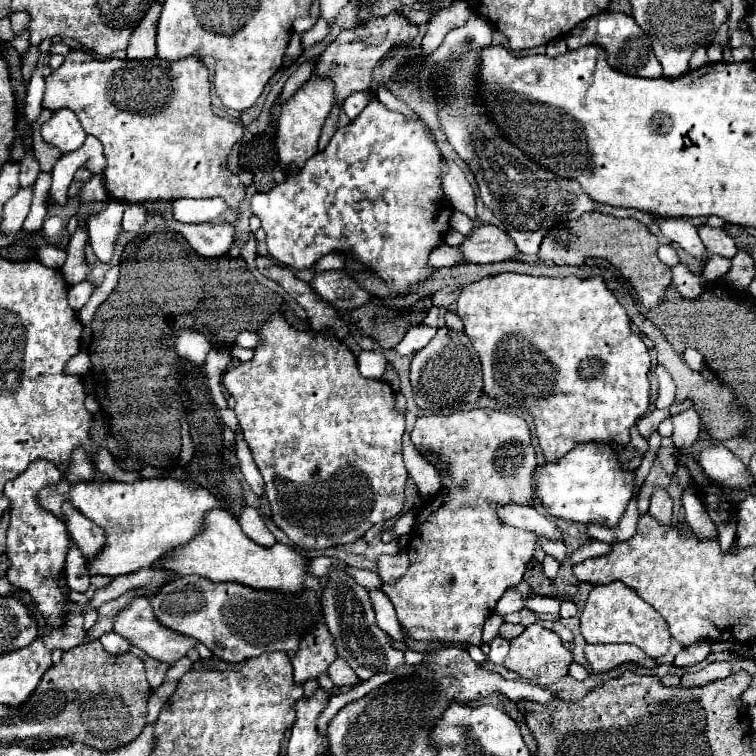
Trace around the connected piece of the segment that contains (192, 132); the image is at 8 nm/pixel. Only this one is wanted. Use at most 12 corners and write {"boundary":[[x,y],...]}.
{"boundary":[[70,51],[44,107],[104,145],[112,199],[244,197],[198,57]]}

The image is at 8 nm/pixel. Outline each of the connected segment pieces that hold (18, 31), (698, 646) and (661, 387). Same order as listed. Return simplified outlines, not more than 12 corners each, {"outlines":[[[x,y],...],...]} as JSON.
{"outlines":[[[26,13],[10,15],[14,35],[22,35],[28,27]],[[694,641],[676,655],[678,667],[704,661],[710,655],[710,641]],[[656,365],[658,397],[656,407],[674,403],[674,381],[670,373]]]}

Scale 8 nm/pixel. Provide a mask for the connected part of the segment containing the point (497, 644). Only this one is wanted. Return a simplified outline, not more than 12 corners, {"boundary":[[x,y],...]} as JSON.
{"boundary":[[502,637],[490,643],[488,659],[494,663],[504,663],[508,641]]}

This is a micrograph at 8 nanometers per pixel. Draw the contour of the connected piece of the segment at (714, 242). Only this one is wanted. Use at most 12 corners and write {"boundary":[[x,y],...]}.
{"boundary":[[700,225],[702,241],[710,253],[732,259],[736,249],[724,229]]}

